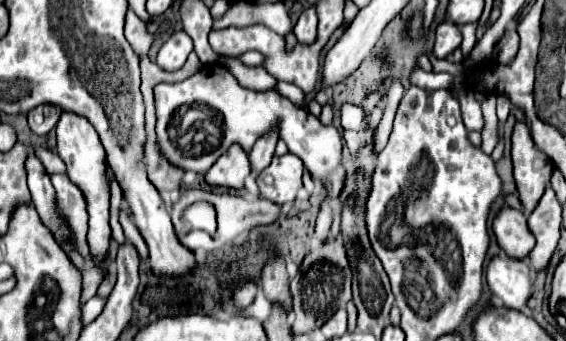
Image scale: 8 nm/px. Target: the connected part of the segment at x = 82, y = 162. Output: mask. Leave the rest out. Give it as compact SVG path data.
M63 112L57 122L57 150L61 160L67 166L67 176L71 182L79 186L79 190L85 194L87 202L87 214L89 214L89 230L87 230L87 242L89 250L93 254L93 262L101 264L107 258L109 252L109 240L111 240L111 226L109 226L109 180L107 180L107 164L105 164L105 150L101 146L101 140L95 132L95 128L81 116Z

